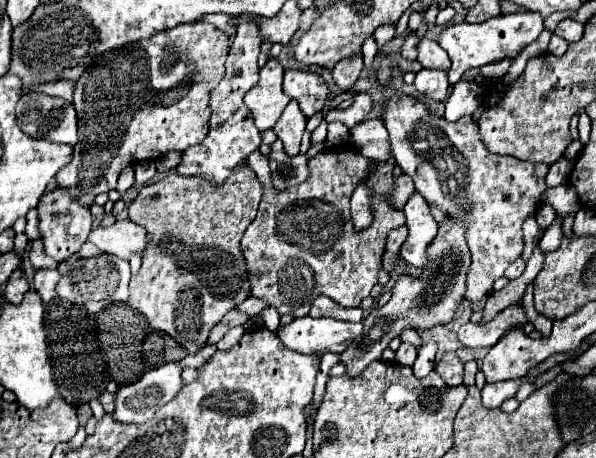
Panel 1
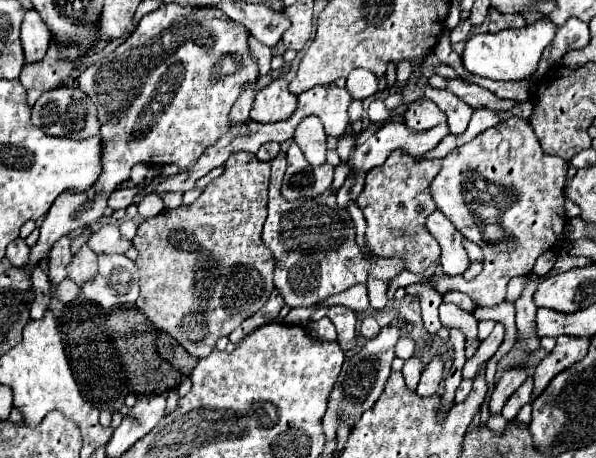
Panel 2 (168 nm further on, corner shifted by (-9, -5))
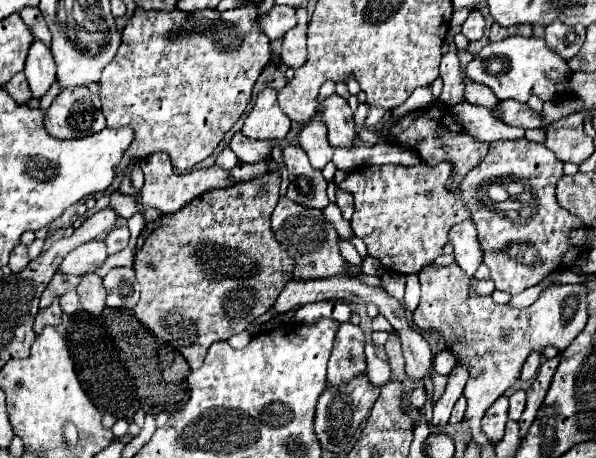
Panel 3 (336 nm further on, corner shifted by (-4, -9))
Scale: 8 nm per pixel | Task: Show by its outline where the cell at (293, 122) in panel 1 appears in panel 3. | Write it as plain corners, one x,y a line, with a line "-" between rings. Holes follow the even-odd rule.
310,120
300,132
300,146
306,150
310,164
322,170
332,160
332,146
326,136
326,124
320,120

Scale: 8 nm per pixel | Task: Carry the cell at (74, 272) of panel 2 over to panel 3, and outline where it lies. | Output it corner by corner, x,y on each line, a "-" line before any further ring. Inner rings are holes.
88,272
82,276
78,288
76,288
78,296
80,296
80,304
82,304
82,310
88,312
88,314
94,314
94,316
100,316
102,310
104,310
104,300
106,300
106,290
102,286
102,280

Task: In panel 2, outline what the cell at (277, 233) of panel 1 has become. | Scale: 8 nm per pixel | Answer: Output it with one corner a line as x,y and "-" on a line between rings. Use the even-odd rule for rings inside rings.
279,156
271,162
269,216
263,226
263,242
275,260
275,290
291,308
313,308
333,294
341,294
357,284
377,278
385,284
395,280
407,266
399,258
379,258
365,254
355,240
355,224
345,208
337,204
335,190
327,190
311,200
287,202
279,194

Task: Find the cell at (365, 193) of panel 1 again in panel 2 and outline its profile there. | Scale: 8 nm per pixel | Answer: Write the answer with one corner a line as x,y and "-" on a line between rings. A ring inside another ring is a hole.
395,150
385,164
375,166
367,172
365,188
357,198
359,208
363,210
367,232
365,244
383,258
399,256
405,258
407,270
413,274
425,272
433,262
439,260
439,244
425,228
425,216
435,210
429,182
439,172
441,160
423,160
415,162
415,158

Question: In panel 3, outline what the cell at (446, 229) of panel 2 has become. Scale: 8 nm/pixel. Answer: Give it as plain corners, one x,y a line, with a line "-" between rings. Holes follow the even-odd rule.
472,220
460,222
450,230
450,242
454,246
456,262
460,268
468,274
474,276
478,266
482,264
482,246
478,244
478,232
474,228

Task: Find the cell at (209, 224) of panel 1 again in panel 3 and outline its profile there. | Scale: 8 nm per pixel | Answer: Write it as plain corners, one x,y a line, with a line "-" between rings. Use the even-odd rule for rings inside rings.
268,172
230,188
204,192
178,212
164,214
146,224
138,238
134,270
142,286
142,296
134,314
158,338
176,346
192,370
202,366
210,344
244,332
256,318
266,314
274,306
278,292
282,292
284,284
292,278
294,260
288,256
286,248
274,240
270,228
270,216
280,198
278,190
280,174

